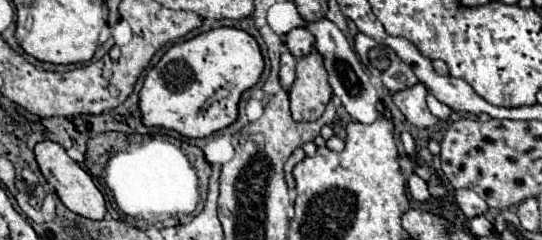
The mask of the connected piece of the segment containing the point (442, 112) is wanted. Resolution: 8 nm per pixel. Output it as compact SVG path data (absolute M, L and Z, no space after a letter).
M429 94L429 96L427 96L427 106L429 106L431 114L433 114L433 116L437 116L439 120L447 120L447 118L449 118L449 114L453 112L449 106L441 104L433 94Z

